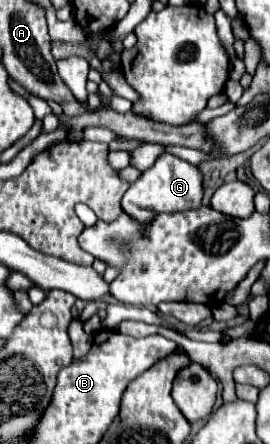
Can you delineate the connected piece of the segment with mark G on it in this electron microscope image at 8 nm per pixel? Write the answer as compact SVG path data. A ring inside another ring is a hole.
M164 153L158 157L152 169L144 171L138 181L130 185L126 195L122 197L122 211L130 215L142 231L150 227L150 221L160 213L176 213L186 209L196 209L202 203L202 175L198 167L190 165L184 159L174 157L172 153Z

